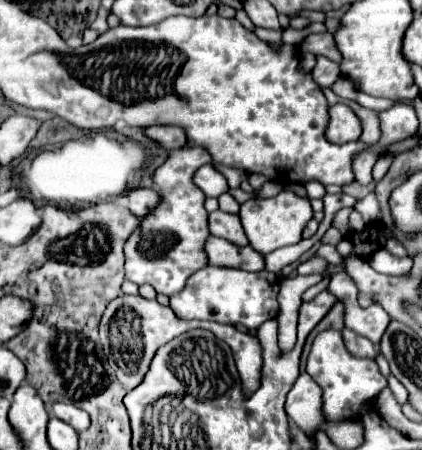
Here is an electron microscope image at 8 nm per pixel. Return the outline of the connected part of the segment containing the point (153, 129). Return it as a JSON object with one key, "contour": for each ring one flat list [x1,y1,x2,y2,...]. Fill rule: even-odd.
{"contour":[[150,126,144,128,144,134,164,150,178,150,186,144,186,134,178,126]]}

